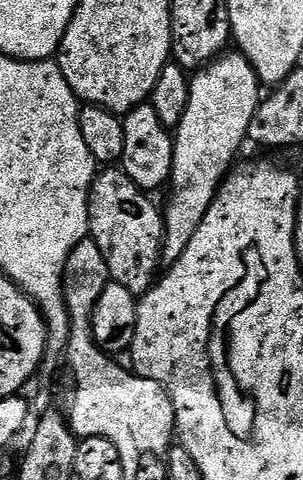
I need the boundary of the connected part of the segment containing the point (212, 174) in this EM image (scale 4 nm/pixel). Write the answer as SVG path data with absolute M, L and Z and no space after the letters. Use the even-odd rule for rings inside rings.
M240 51L232 52L218 56L200 71L194 72L189 82L187 107L183 111L183 119L177 124L173 133L173 166L169 171L167 182L169 202L166 203L165 207L163 205L165 223L163 245L166 250L180 251L187 247L191 235L199 227L203 215L207 215L211 203L221 188L222 181L230 172L231 166L229 164L236 159L241 144L246 144L249 136L249 124L255 115L259 102L262 100L263 89L251 67L251 63Z

